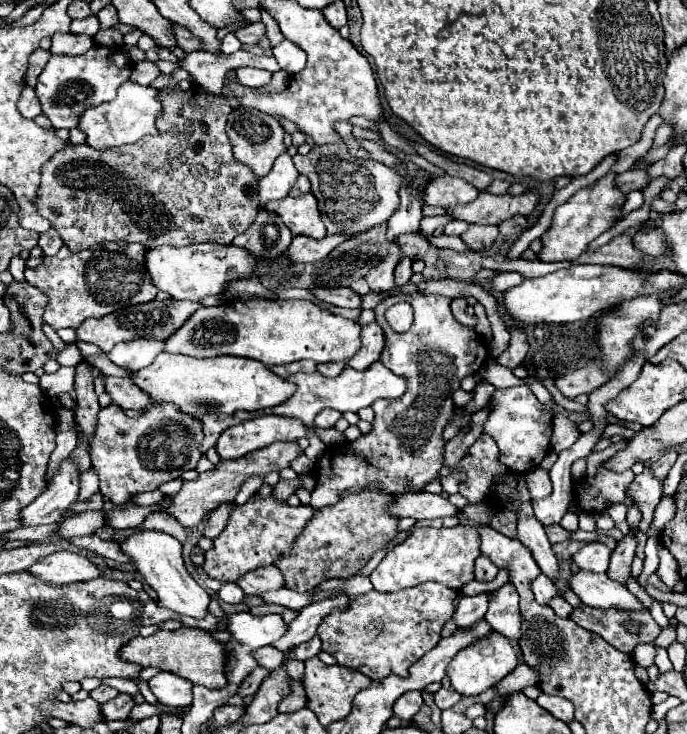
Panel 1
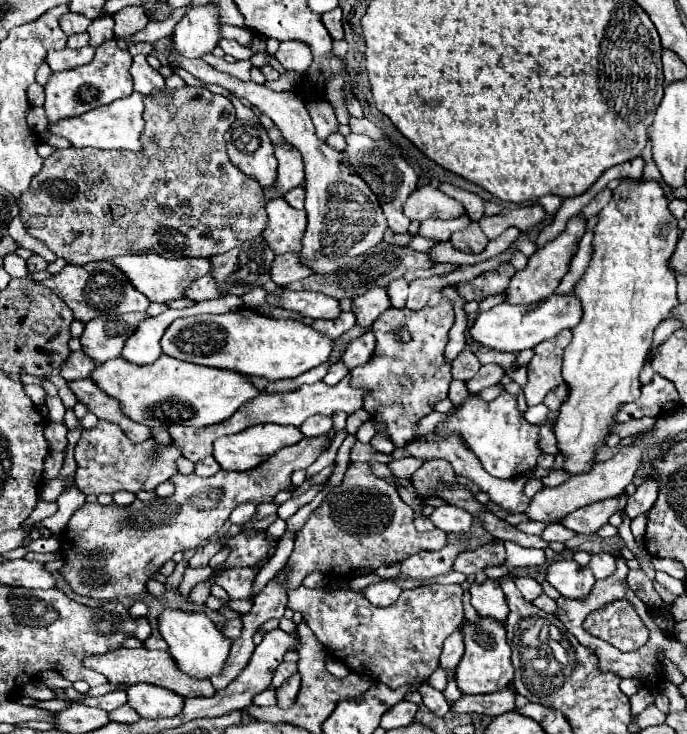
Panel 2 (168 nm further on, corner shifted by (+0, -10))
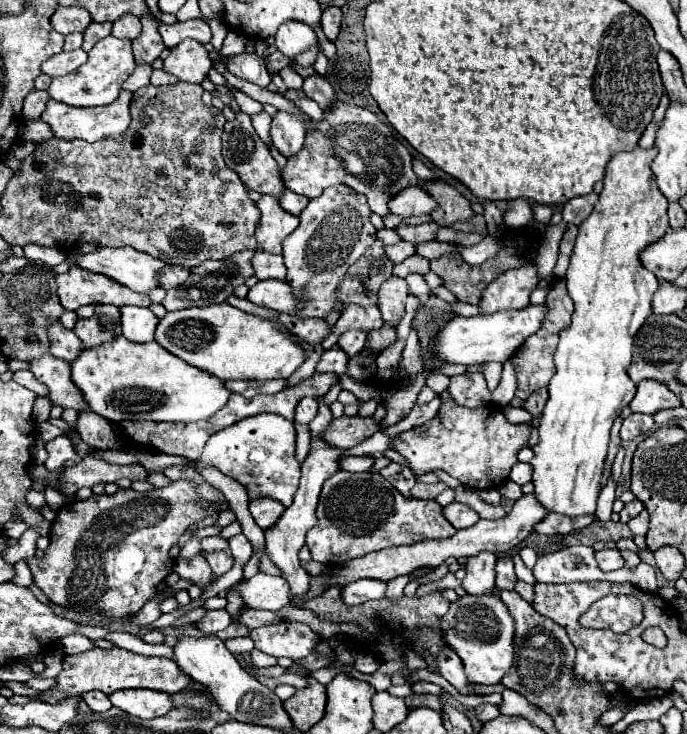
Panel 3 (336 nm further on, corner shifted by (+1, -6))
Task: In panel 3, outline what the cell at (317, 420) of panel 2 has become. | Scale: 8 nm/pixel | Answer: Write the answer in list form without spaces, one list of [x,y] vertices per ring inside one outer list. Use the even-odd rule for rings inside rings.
[[[301,400],[301,404],[297,404],[295,422],[303,424],[303,426],[309,426],[311,420],[317,416],[317,410],[319,410],[317,400]]]

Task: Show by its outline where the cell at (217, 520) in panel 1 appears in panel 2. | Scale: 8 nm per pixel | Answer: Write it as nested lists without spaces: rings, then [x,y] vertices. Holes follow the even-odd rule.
[[[208,542],[204,548],[198,548],[198,550],[194,552],[194,556],[188,560],[188,566],[190,566],[190,568],[204,568],[204,566],[208,566],[210,558],[212,558],[220,548],[222,548],[222,546],[220,546],[218,542]]]

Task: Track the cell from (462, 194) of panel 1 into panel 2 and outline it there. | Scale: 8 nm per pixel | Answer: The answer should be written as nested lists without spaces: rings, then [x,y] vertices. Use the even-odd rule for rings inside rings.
[[[432,184],[416,188],[404,204],[404,216],[418,222],[426,218],[458,218],[462,212],[464,206],[458,200],[446,196]]]

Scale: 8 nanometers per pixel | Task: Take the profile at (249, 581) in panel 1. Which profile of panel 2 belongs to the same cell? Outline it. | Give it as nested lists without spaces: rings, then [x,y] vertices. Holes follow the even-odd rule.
[[[222,568],[222,570],[214,572],[210,582],[222,586],[232,600],[236,600],[236,598],[250,600],[250,590],[252,590],[254,578],[256,578],[256,572],[252,568]]]

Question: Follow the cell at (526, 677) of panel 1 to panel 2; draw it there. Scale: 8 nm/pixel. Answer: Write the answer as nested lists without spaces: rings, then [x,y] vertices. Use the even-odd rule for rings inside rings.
[[[504,688],[496,694],[478,694],[478,696],[462,696],[460,700],[456,700],[452,704],[452,712],[456,714],[470,714],[470,712],[478,712],[478,714],[486,714],[486,716],[500,716],[504,712],[514,710],[514,690],[512,688]]]

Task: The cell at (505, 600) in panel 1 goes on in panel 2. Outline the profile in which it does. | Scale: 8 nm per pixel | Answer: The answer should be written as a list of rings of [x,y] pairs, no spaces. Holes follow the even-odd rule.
[[[486,578],[484,582],[472,582],[470,586],[472,606],[478,610],[480,616],[492,616],[500,622],[508,616],[508,604],[498,580]]]

